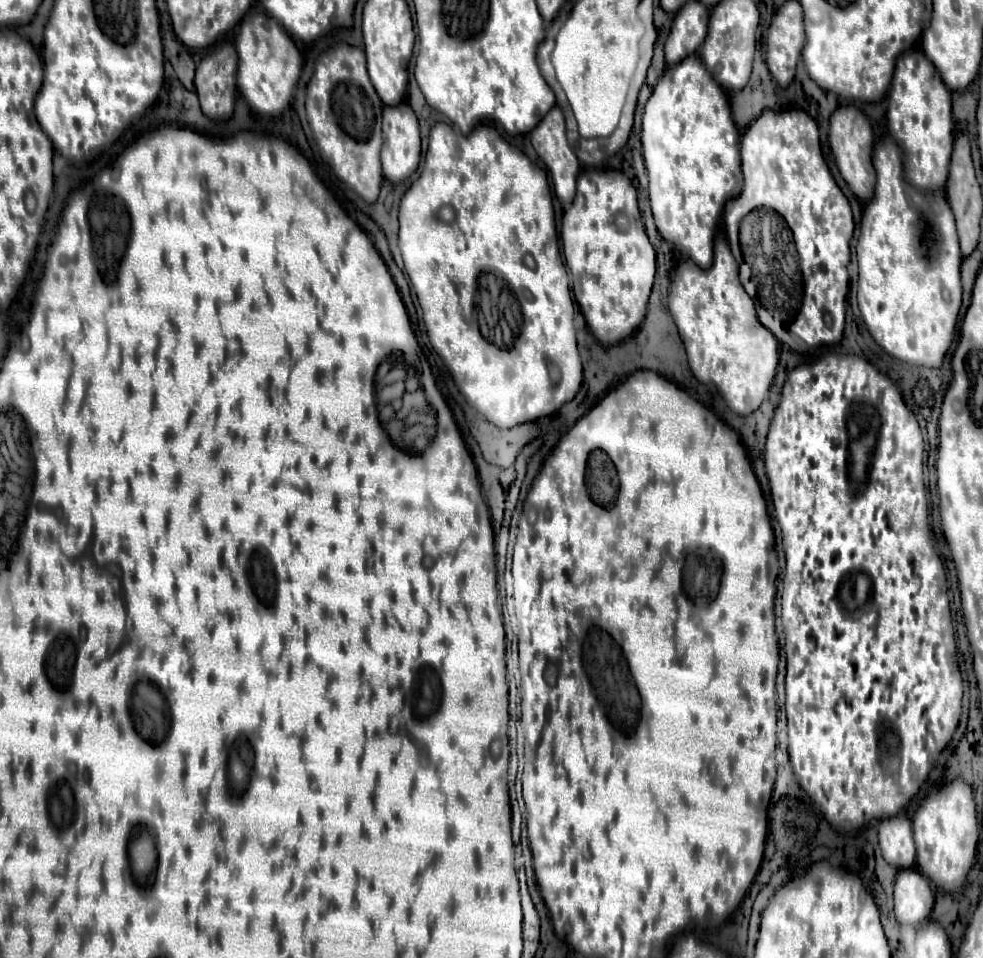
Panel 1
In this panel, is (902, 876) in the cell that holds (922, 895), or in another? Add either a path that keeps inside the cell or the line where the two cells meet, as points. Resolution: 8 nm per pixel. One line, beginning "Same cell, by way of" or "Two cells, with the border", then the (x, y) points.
Same cell, by way of (911, 889)

